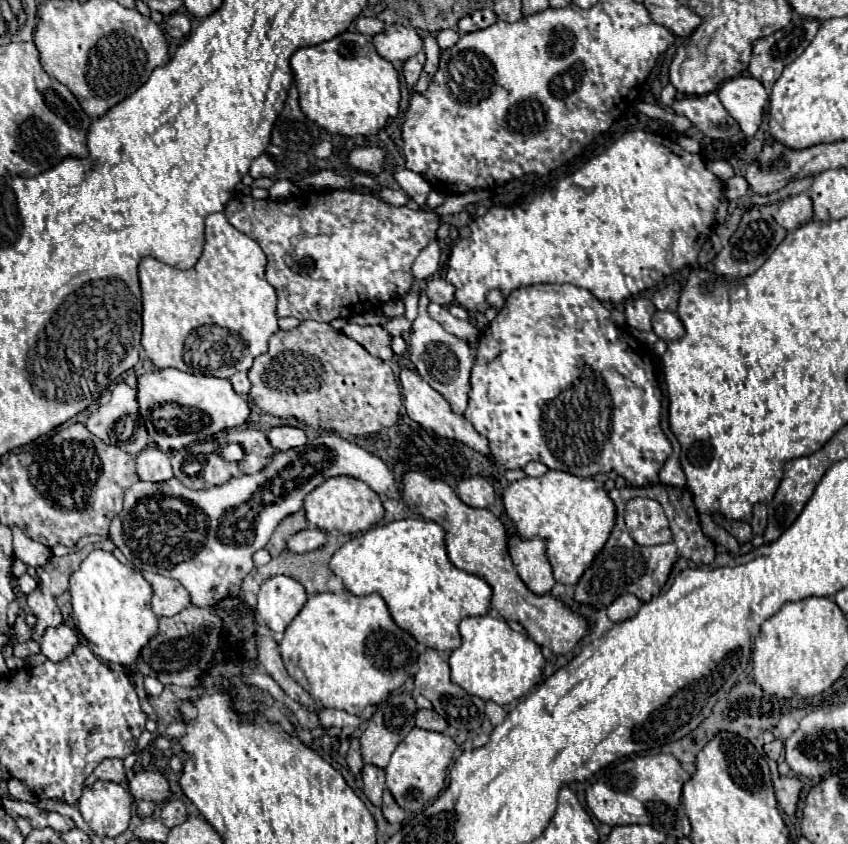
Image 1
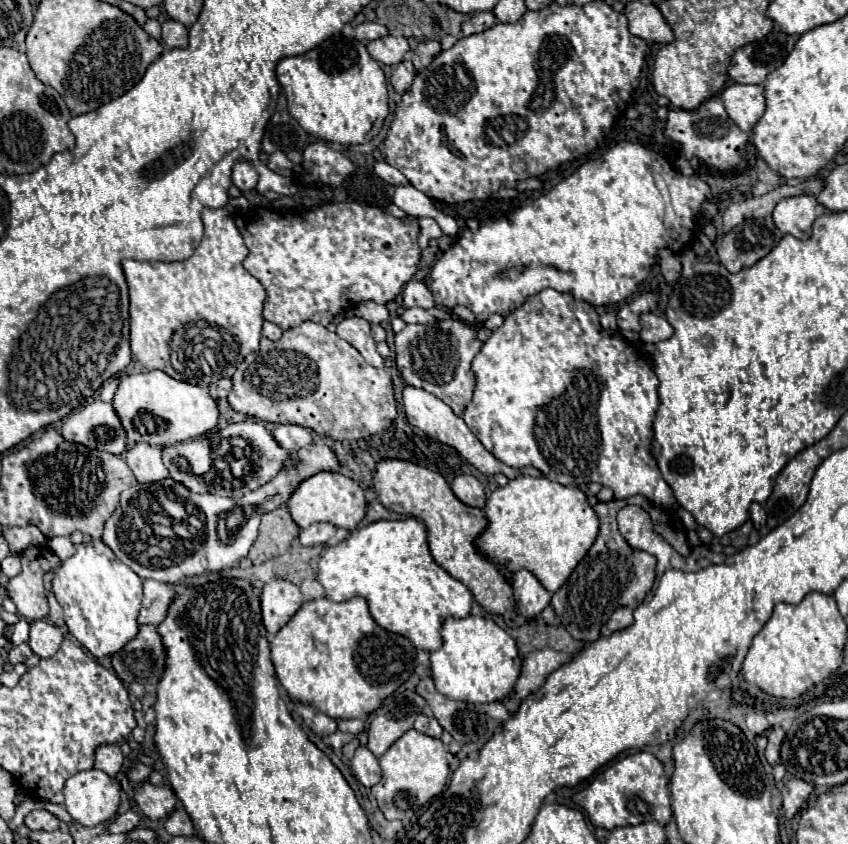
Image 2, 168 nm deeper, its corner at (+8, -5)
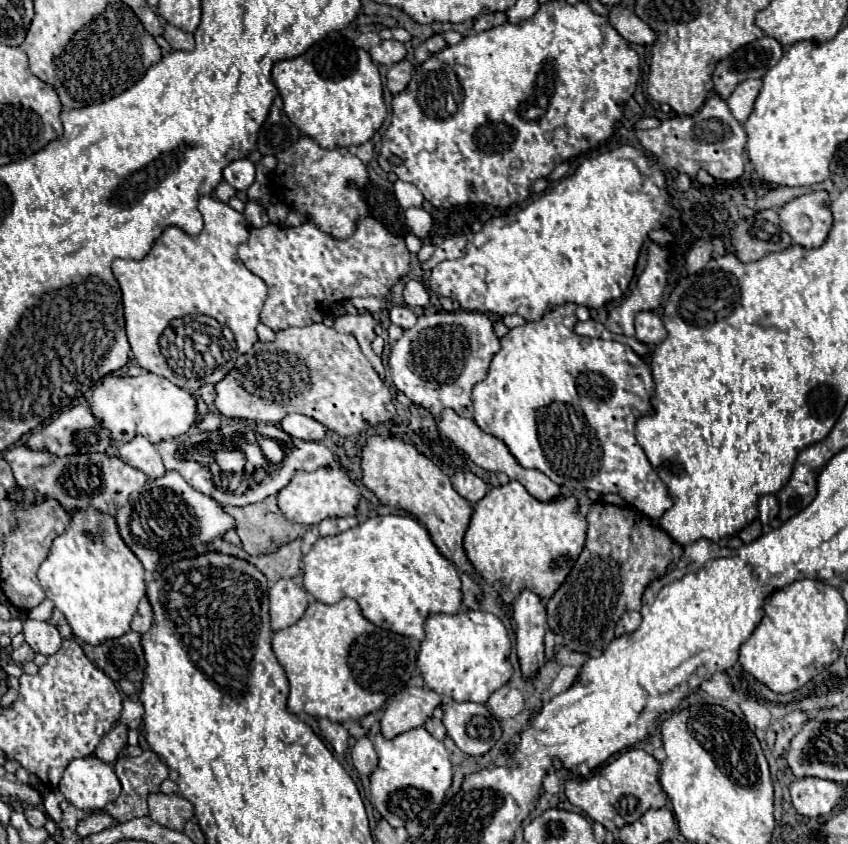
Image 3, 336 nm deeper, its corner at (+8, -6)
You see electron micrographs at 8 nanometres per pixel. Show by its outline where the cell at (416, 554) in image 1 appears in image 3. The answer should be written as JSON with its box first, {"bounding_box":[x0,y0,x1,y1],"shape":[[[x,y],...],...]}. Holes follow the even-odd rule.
{"bounding_box":[304,515,462,641],"shape":[[[376,515],[340,535],[320,537],[310,553],[304,555],[304,563],[304,589],[316,601],[330,605],[342,597],[352,597],[358,601],[364,617],[376,627],[390,629],[418,641],[424,639],[424,623],[428,617],[436,613],[458,613],[462,607],[462,583],[454,563],[442,557],[426,527],[408,515]]]}

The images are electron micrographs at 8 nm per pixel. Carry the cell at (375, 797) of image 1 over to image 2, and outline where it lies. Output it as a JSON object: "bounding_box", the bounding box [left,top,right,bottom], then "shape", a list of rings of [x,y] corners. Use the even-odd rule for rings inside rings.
{"bounding_box":[352,746,380,788],"shape":[[[360,746],[352,758],[352,770],[354,770],[354,776],[366,786],[366,788],[372,788],[372,784],[378,784],[380,782],[380,764],[378,764],[378,758],[366,748],[366,746]]]}

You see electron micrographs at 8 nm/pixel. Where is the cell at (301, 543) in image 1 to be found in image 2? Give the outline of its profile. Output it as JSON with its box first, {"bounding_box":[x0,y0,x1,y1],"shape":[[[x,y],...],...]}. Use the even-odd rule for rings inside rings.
{"bounding_box":[298,522,336,546],"shape":[[[322,522],[322,524],[312,524],[312,526],[304,528],[300,532],[298,540],[304,546],[314,546],[314,544],[326,544],[334,534],[336,534],[336,526]]]}

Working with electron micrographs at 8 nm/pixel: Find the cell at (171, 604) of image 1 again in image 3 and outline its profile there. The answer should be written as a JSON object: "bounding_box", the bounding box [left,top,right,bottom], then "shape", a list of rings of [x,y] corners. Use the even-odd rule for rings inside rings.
{"bounding_box":[130,597,152,633],"shape":[[[144,597],[144,599],[140,601],[138,613],[134,615],[134,619],[132,619],[132,623],[130,623],[130,629],[136,631],[136,633],[146,633],[150,627],[152,627],[152,605],[150,605],[150,601]]]}

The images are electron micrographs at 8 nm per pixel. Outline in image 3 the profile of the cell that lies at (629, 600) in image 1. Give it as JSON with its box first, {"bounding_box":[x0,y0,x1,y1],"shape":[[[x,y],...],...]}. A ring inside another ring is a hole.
{"bounding_box":[614,611,642,637],"shape":[[[626,611],[626,613],[620,617],[620,621],[616,623],[616,629],[614,629],[616,637],[628,635],[628,633],[636,631],[638,625],[640,625],[640,621],[642,621],[642,617],[640,617],[638,611]]]}

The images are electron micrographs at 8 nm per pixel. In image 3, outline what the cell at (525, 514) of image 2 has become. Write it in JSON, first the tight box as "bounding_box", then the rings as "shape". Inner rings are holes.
{"bounding_box":[466,481,588,603],"shape":[[[518,481],[498,485],[474,505],[474,515],[466,531],[466,555],[484,583],[494,585],[504,603],[512,603],[524,587],[530,587],[546,603],[564,583],[580,549],[588,521],[580,513],[578,501],[564,495],[552,501],[538,501]]]}

